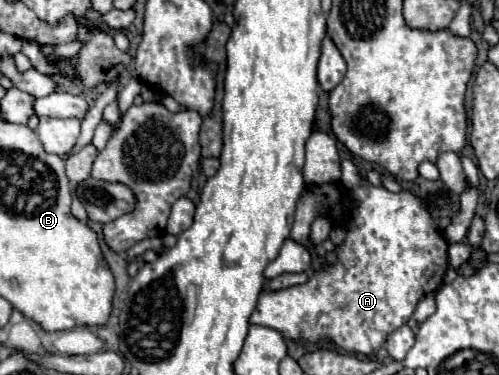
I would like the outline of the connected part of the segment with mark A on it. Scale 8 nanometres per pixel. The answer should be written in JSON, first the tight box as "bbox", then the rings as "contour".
{"bbox":[252,160,448,356],"contour":[[[342,160],[340,182],[352,190],[358,206],[352,210],[352,220],[348,222],[348,234],[340,248],[336,248],[336,266],[324,264],[322,272],[314,272],[306,284],[290,286],[282,290],[264,290],[258,298],[256,310],[252,314],[252,324],[268,326],[280,330],[288,340],[308,340],[318,342],[320,338],[330,338],[346,352],[358,352],[362,356],[372,356],[384,346],[386,336],[398,326],[406,324],[416,308],[416,304],[430,292],[434,292],[448,268],[448,244],[440,230],[434,228],[434,220],[416,202],[416,196],[408,190],[400,194],[388,192],[384,186],[372,186],[362,178],[350,160]]]}

